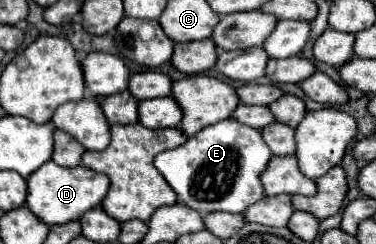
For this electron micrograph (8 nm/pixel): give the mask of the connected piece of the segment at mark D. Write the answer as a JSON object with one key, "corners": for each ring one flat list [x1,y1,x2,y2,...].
{"corners":[[53,161,43,163,27,177,27,207,49,227,77,221,85,211,97,207,109,191,109,177,87,167,59,167]]}

